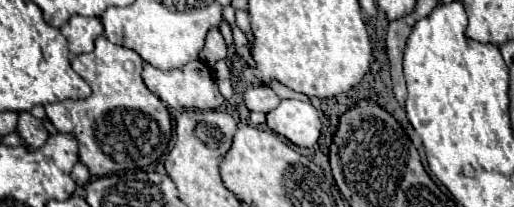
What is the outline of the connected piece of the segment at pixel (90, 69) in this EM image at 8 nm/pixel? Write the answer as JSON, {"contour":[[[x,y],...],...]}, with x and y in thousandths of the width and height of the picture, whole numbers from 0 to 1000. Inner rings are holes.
{"contour":[[[196,169],[185,198],[185,237],[142,275],[138,314],[177,411],[177,469],[95,498],[88,507],[88,546],[115,643],[142,633],[150,652],[154,778],[173,807],[177,845],[200,855],[302,787],[329,700],[333,565],[317,488],[274,382],[278,285],[247,227],[212,208]]]}

